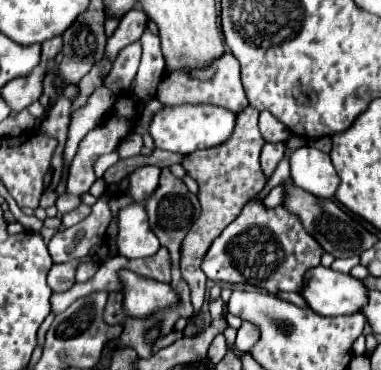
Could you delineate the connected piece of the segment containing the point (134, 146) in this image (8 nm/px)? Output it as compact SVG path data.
M132 132L124 138L124 142L120 146L120 158L136 156L136 154L140 154L140 148L142 148L142 138L136 132Z

